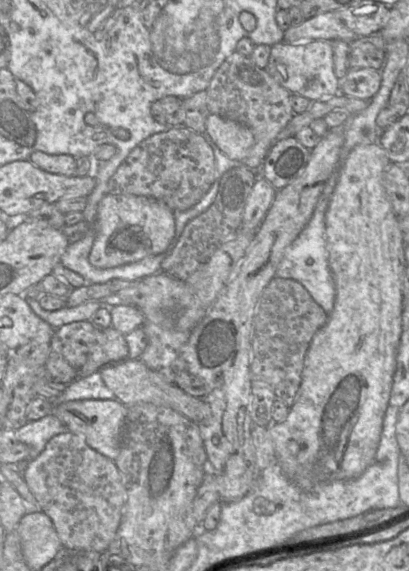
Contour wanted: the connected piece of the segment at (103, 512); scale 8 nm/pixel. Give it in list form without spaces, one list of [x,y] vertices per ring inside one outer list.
[[[69,430],[53,436],[21,474],[41,510],[50,517],[63,552],[101,554],[119,527],[125,488],[116,464]]]

